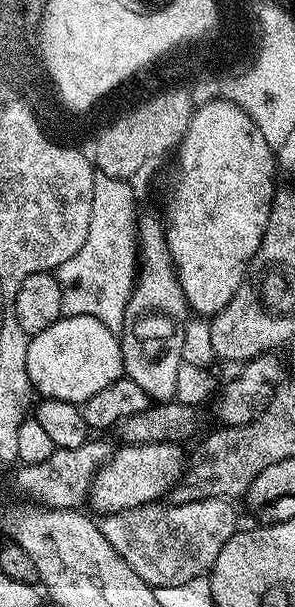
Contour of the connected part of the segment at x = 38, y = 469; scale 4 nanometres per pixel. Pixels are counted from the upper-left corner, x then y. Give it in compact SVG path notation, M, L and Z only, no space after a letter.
M88 440L79 448L56 449L42 463L22 465L17 474L17 486L30 498L30 503L47 510L75 510L86 505L89 489L97 469L111 456L111 446Z

